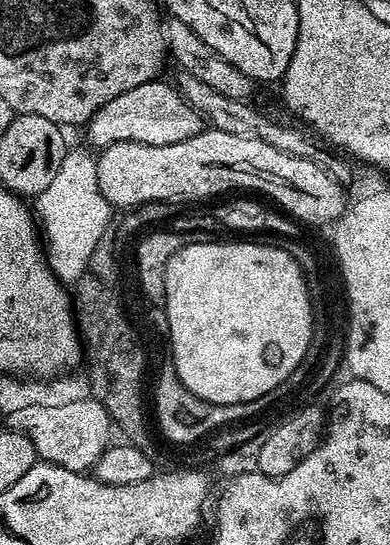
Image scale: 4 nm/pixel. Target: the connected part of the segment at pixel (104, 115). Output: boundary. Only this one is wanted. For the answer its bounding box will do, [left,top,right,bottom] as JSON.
[88,80,204,148]

